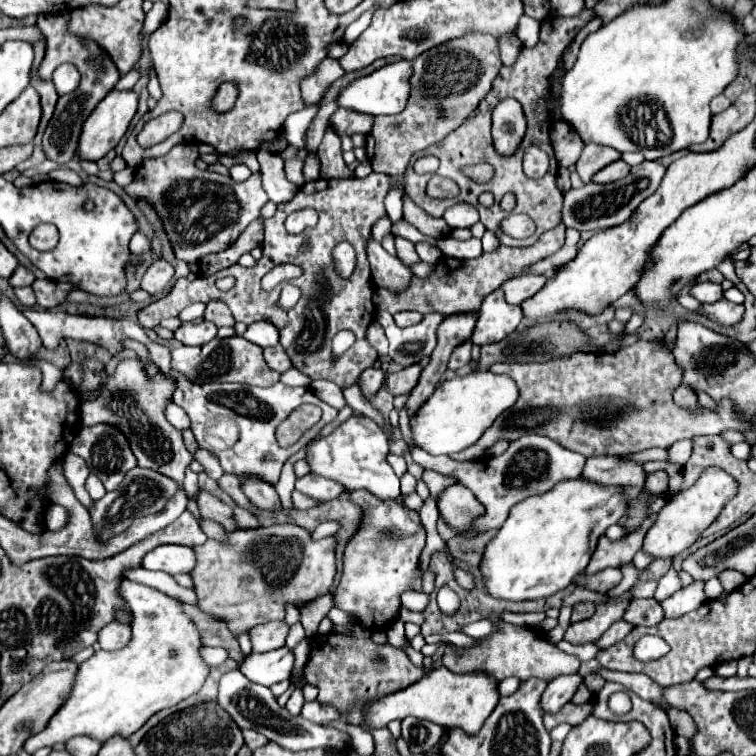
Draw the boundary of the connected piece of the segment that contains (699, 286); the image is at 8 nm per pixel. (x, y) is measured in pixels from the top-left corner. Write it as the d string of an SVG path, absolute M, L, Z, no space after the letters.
M693 283L689 289L689 295L695 297L701 303L715 303L723 297L723 289L717 283Z

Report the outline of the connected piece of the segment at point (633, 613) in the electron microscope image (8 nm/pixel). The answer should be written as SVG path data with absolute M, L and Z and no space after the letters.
M631 599L623 619L627 623L631 623L633 627L637 627L637 625L651 627L651 625L661 623L665 619L665 613L655 599Z

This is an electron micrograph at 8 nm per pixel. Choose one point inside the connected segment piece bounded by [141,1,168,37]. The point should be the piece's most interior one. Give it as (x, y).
(154, 18)

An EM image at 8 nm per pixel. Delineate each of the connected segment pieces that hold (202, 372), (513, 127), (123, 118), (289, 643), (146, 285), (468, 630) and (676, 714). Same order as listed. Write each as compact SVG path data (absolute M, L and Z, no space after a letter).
M243 337L213 339L201 347L181 345L171 351L171 369L189 377L193 383L235 381L245 385L259 385L259 347Z
M515 99L501 101L493 111L493 147L499 155L509 157L517 151L523 135L525 135L525 115L523 107Z
M113 89L85 121L79 137L79 157L97 161L107 151L115 149L137 113L137 103L139 95L135 91Z
M300 622L292 625L290 627L289 633L287 635L285 646L293 651L294 648L301 642L303 638L306 637L305 630Z
M159 259L155 261L143 275L141 279L141 289L147 291L149 295L155 295L159 293L169 281L173 279L173 267L165 261L165 259Z
M481 619L481 621L477 621L477 623L465 625L465 627L461 629L461 633L469 635L469 637L473 637L473 639L481 639L481 637L489 635L491 631L493 631L493 623L489 623L487 619Z
M659 705L659 709L663 709L663 711L667 713L669 723L671 723L671 727L675 729L677 735L683 735L683 737L687 737L687 739L693 737L695 725L693 725L693 721L691 721L691 717L689 717L687 713L683 713L683 711L679 711L679 709L665 709L665 707L661 707L661 705Z

